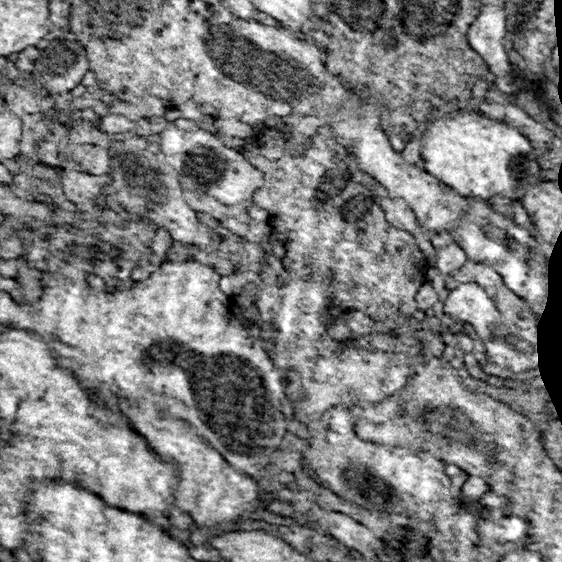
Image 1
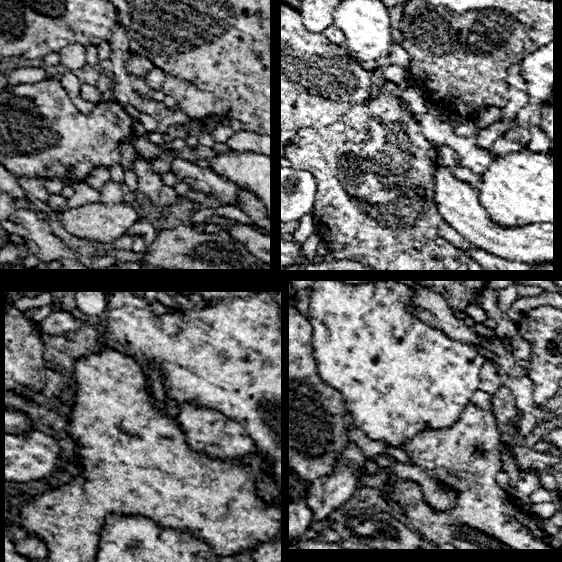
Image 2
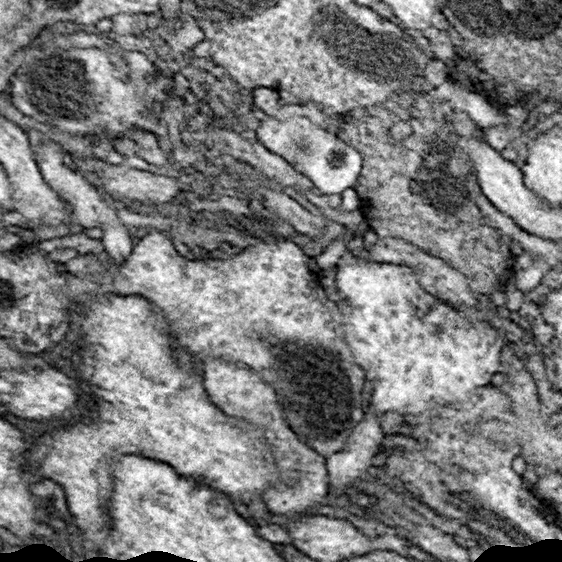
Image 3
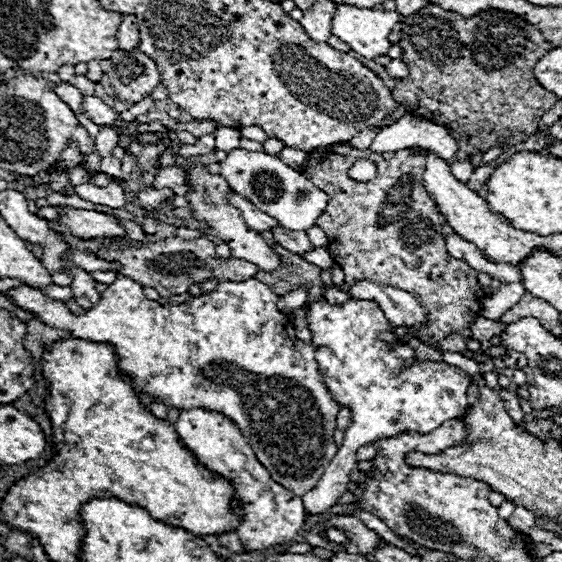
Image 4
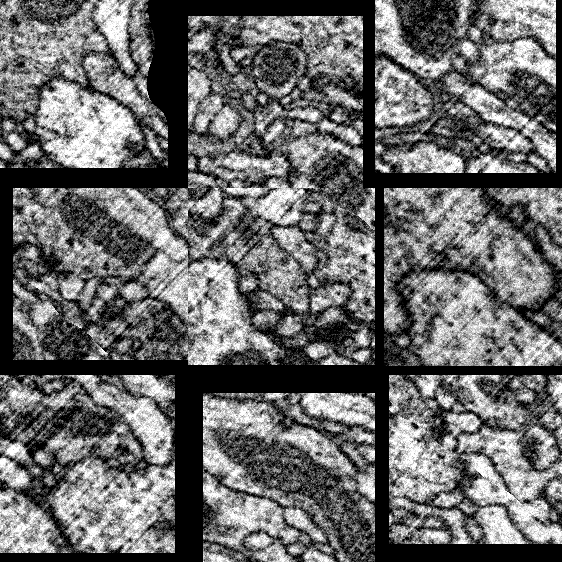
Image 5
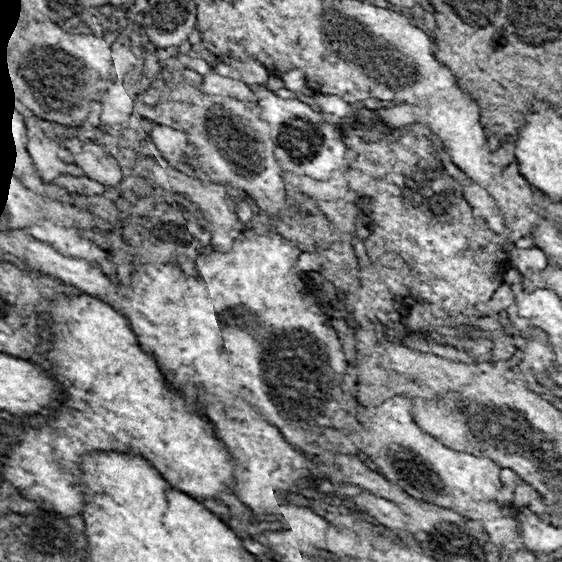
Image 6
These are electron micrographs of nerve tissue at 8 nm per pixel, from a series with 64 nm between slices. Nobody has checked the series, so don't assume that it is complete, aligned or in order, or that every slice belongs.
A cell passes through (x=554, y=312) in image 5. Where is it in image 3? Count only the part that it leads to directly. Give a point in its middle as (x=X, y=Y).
(x=257, y=507)

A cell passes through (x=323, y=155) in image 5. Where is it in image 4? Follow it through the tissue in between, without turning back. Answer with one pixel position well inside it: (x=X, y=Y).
(x=209, y=201)

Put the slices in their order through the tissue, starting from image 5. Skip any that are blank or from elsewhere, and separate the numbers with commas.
5, 6, 1, 4, 3, 2

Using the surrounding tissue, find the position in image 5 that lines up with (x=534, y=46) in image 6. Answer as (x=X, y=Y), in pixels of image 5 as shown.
(x=49, y=23)

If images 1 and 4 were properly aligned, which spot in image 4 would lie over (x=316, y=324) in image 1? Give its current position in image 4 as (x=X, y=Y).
(x=370, y=349)

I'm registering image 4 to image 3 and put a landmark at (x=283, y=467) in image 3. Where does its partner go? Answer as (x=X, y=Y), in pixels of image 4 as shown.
(x=260, y=506)

